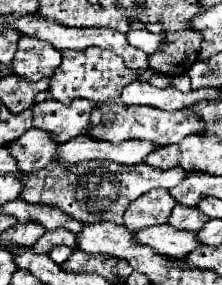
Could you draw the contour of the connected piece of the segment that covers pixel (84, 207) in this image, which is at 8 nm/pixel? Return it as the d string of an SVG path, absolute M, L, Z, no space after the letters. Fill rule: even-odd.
M54 161L54 165L46 165L46 169L40 169L38 173L22 175L24 187L20 199L24 199L26 203L58 207L62 213L82 223L112 221L116 225L122 225L122 215L134 199L156 187L170 189L178 185L186 175L188 173L182 169L162 171L148 165L122 165L114 161L86 161L78 165L66 165Z

